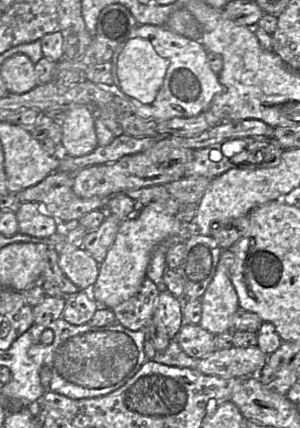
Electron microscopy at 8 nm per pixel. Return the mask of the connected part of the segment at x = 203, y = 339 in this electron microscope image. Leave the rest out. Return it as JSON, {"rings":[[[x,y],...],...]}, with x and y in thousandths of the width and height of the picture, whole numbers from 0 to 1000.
{"rings":[[[613,755],[587,785],[607,818],[640,836],[673,839],[723,818],[720,783],[660,757]]]}

